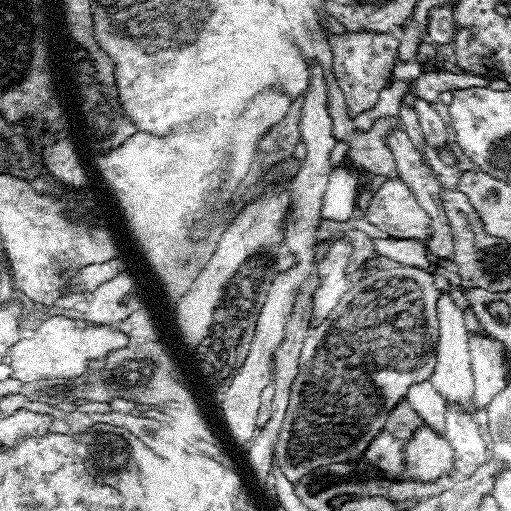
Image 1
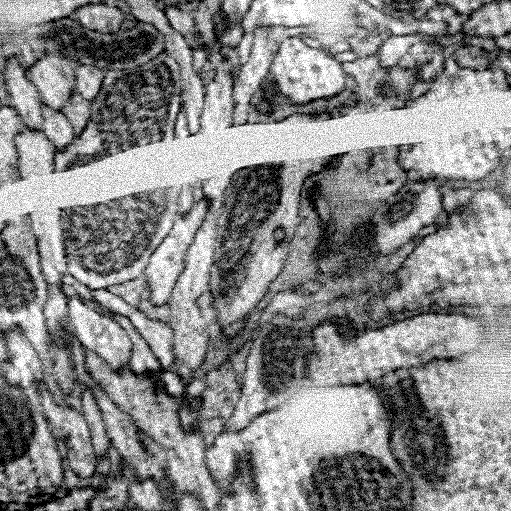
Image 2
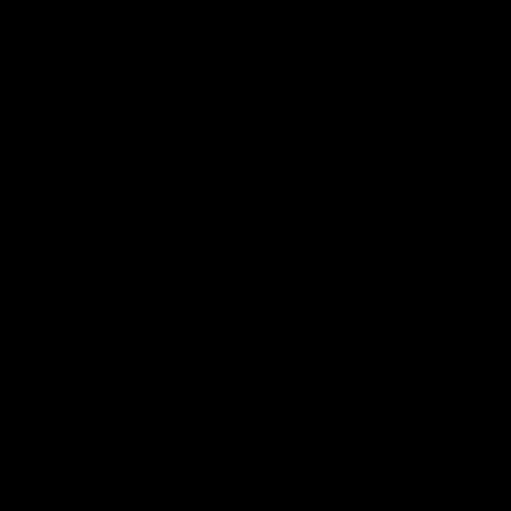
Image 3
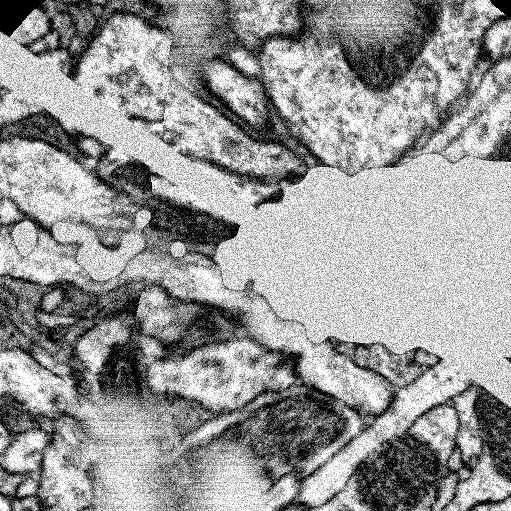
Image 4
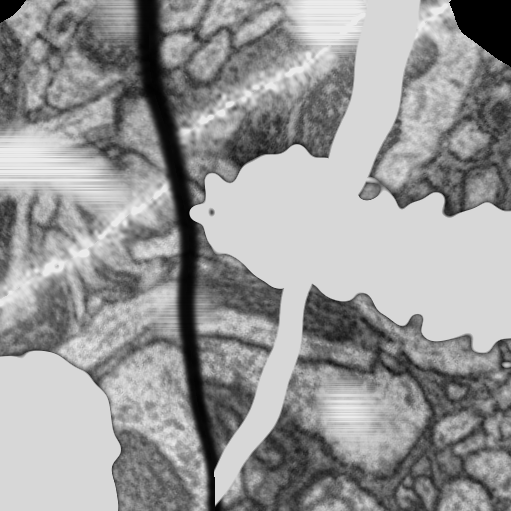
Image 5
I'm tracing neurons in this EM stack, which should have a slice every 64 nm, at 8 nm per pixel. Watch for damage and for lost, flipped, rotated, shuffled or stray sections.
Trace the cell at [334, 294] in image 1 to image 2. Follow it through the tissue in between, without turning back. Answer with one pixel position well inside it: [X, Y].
[166, 263]

